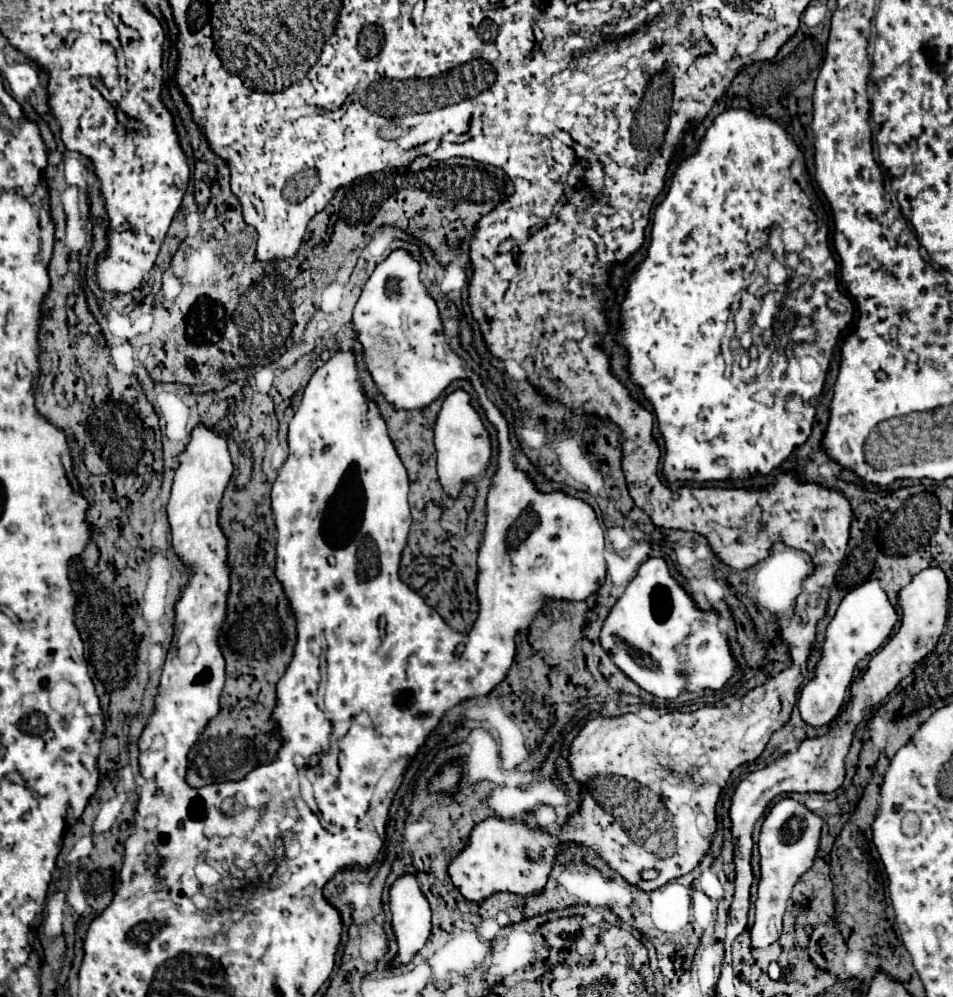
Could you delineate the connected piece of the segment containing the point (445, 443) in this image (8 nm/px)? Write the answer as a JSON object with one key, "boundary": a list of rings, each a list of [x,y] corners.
{"boundary":[[[458,389],[446,397],[446,401],[442,403],[442,411],[436,419],[434,435],[436,435],[434,443],[438,451],[440,483],[448,491],[448,495],[458,495],[466,479],[470,477],[478,479],[486,471],[490,459],[490,439],[484,429],[484,421],[470,405],[470,395],[466,391]]]}

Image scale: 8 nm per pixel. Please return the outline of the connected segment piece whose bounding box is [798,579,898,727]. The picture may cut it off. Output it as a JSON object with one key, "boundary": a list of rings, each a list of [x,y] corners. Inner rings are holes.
{"boundary":[[[876,579],[852,589],[842,599],[834,619],[826,627],[826,635],[824,635],[824,643],[822,643],[822,657],[816,663],[814,677],[806,683],[806,687],[800,693],[798,707],[800,707],[802,719],[806,723],[820,727],[820,725],[830,723],[840,713],[846,691],[852,683],[856,663],[862,661],[866,655],[874,653],[888,639],[896,621],[898,621],[896,611],[890,605],[886,593],[882,591],[882,587]]]}

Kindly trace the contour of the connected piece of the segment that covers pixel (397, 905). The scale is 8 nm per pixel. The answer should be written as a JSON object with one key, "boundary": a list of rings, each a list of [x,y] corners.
{"boundary":[[[406,873],[402,877],[398,877],[392,887],[390,887],[390,913],[392,913],[392,931],[396,935],[398,941],[398,953],[396,957],[390,961],[388,967],[402,967],[406,963],[410,963],[414,959],[414,955],[424,947],[424,943],[428,941],[430,935],[430,903],[424,897],[420,883],[416,879],[416,875]]]}

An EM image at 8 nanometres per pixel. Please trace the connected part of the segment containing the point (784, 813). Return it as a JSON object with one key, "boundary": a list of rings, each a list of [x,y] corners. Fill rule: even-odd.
{"boundary":[[[778,803],[766,815],[758,841],[760,883],[756,897],[756,919],[750,929],[752,945],[770,945],[780,937],[784,915],[784,911],[780,911],[780,904],[787,904],[796,881],[802,873],[806,873],[806,869],[812,867],[818,851],[820,829],[822,819],[800,803]]]}

